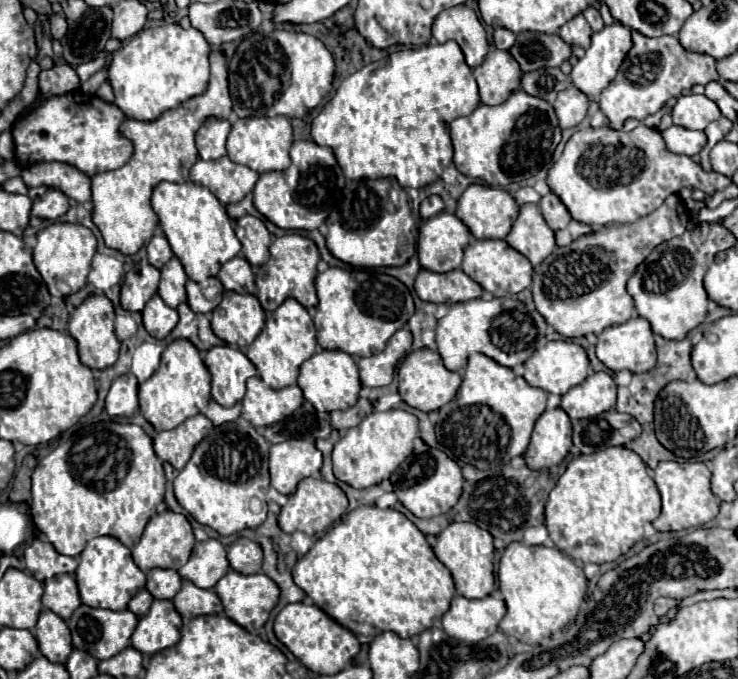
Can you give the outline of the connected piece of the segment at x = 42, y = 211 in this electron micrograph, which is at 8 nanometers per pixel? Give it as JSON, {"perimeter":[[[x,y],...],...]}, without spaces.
{"perimeter":[[[48,189],[42,197],[38,197],[38,199],[34,201],[32,215],[54,221],[54,219],[62,217],[62,215],[68,211],[68,207],[70,207],[68,197],[66,197],[60,189]]]}

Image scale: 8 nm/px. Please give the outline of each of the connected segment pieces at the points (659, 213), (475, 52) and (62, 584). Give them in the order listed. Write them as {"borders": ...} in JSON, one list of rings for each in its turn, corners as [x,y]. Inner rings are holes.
{"borders":[[[[674,193],[674,195],[666,197],[666,201],[656,211],[652,211],[650,215],[646,215],[630,225],[604,225],[604,227],[592,229],[588,235],[578,237],[576,241],[572,241],[566,247],[556,247],[552,251],[552,255],[548,255],[540,263],[540,267],[534,267],[530,291],[534,295],[534,305],[536,305],[538,313],[546,319],[546,323],[550,327],[554,327],[564,337],[582,337],[588,333],[598,335],[602,329],[606,329],[610,325],[626,323],[634,315],[634,299],[626,291],[628,279],[632,277],[636,267],[650,255],[650,251],[656,245],[682,235],[688,227],[688,221],[690,221],[690,215],[688,215],[682,199]]],[[[466,5],[442,11],[432,25],[432,35],[438,43],[446,43],[450,39],[456,41],[470,67],[478,67],[488,53],[486,29],[476,13]]],[[[62,573],[44,583],[44,595],[42,595],[42,605],[62,619],[70,619],[74,609],[80,605],[80,593],[76,587],[74,575]]]]}

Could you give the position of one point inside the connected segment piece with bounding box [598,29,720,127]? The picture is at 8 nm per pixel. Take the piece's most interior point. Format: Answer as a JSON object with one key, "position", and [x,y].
{"position":[655,70]}

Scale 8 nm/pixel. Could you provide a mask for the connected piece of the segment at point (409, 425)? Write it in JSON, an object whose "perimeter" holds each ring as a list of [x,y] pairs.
{"perimeter":[[[390,409],[384,413],[372,411],[368,417],[364,417],[360,425],[346,431],[346,435],[334,445],[332,451],[334,475],[356,489],[378,485],[380,481],[388,479],[398,469],[398,465],[412,453],[416,435],[418,435],[416,415],[404,409]]]}

